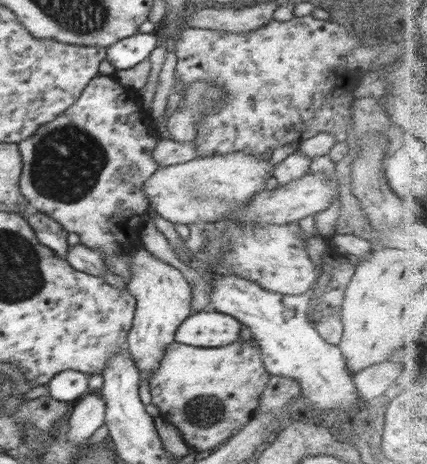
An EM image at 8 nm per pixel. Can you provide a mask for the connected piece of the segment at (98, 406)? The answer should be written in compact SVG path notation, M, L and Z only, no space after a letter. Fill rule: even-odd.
M92 392L74 401L66 420L69 430L65 435L71 445L88 441L94 431L105 423L105 401L100 393Z

